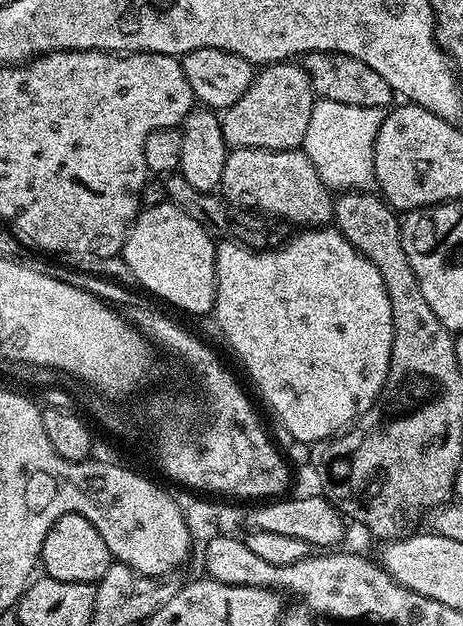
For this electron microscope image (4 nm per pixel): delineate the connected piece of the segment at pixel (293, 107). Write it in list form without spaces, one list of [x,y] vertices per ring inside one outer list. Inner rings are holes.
[[[284,61],[264,66],[252,79],[249,89],[221,115],[221,133],[228,148],[294,151],[302,148],[309,117],[313,117],[315,86],[298,62]]]

